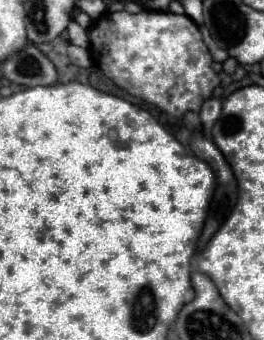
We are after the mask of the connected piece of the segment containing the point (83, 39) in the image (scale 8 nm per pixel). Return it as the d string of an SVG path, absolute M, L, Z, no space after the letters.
M71 20L71 24L69 24L67 30L69 30L69 42L73 42L73 44L77 44L77 46L83 46L83 48L89 48L89 46L91 46L87 30L81 28L75 20Z

